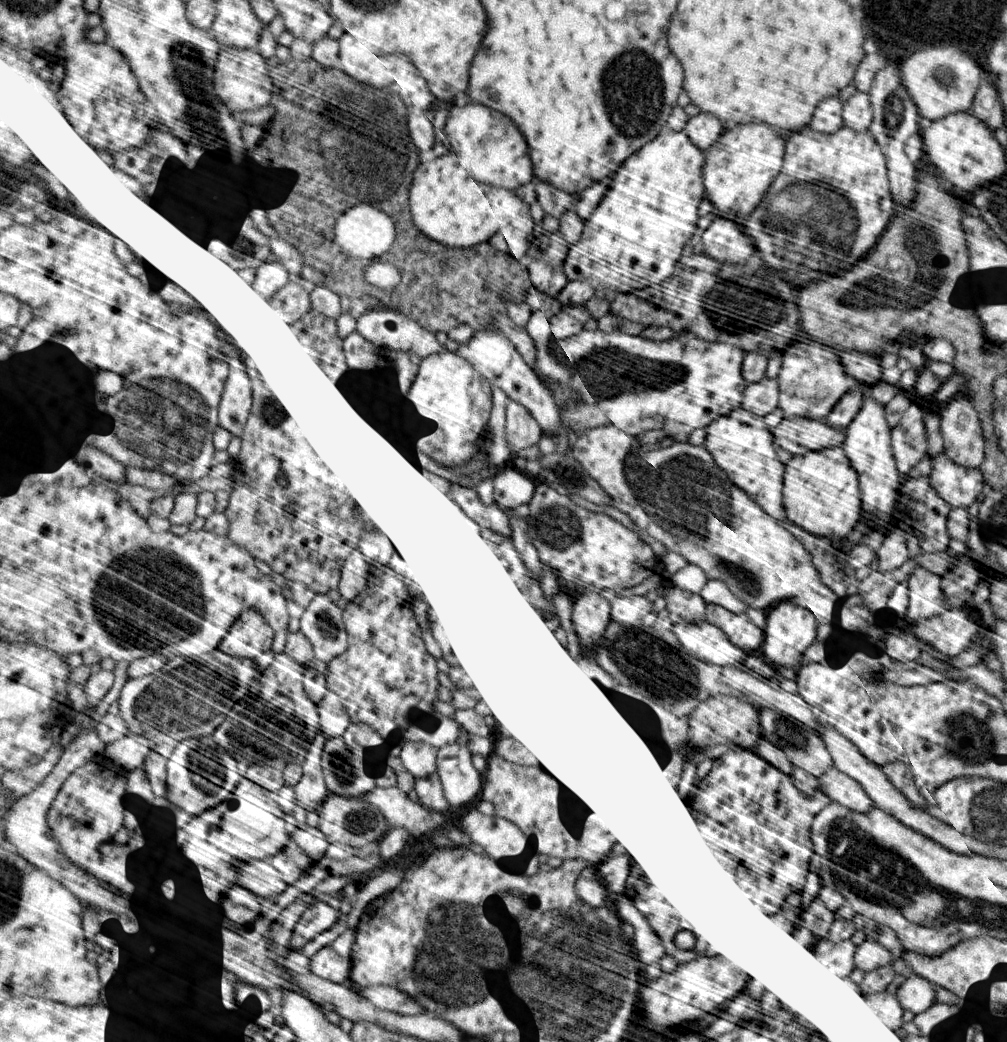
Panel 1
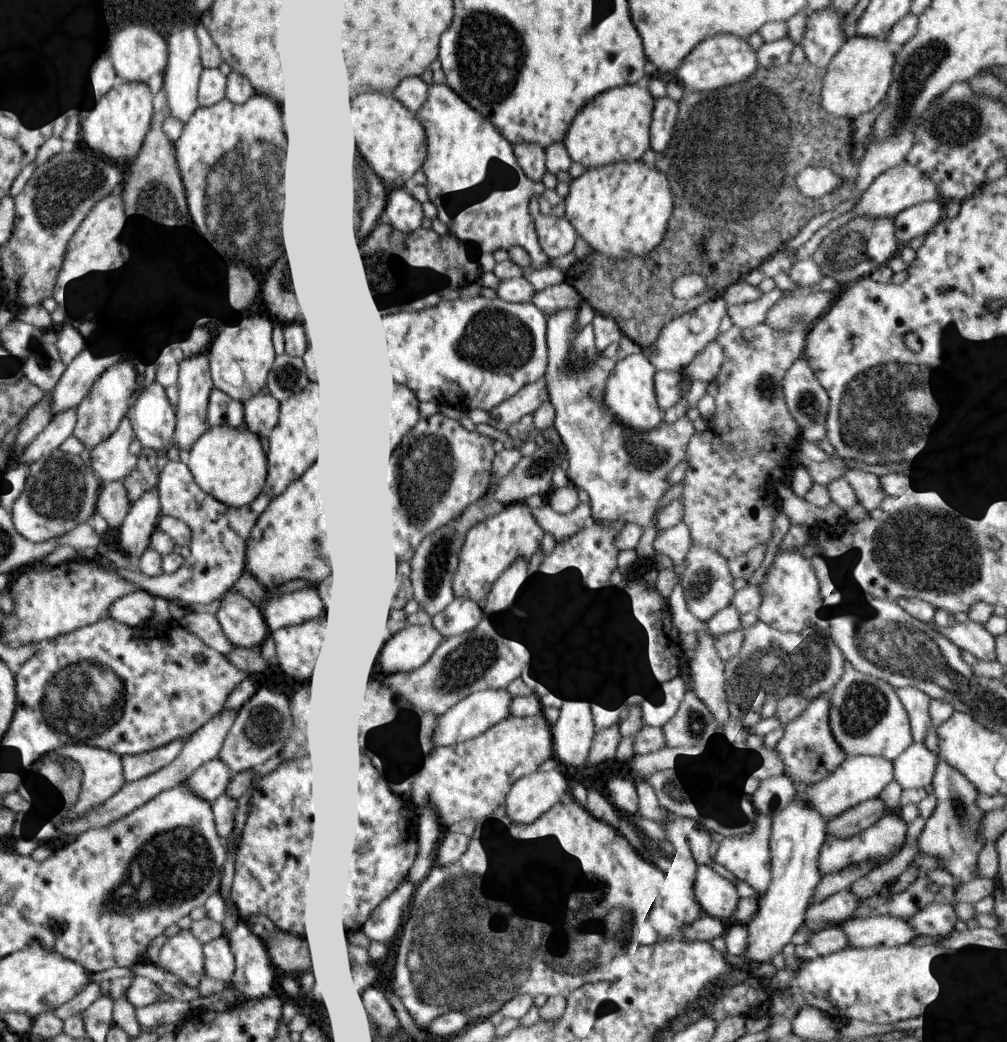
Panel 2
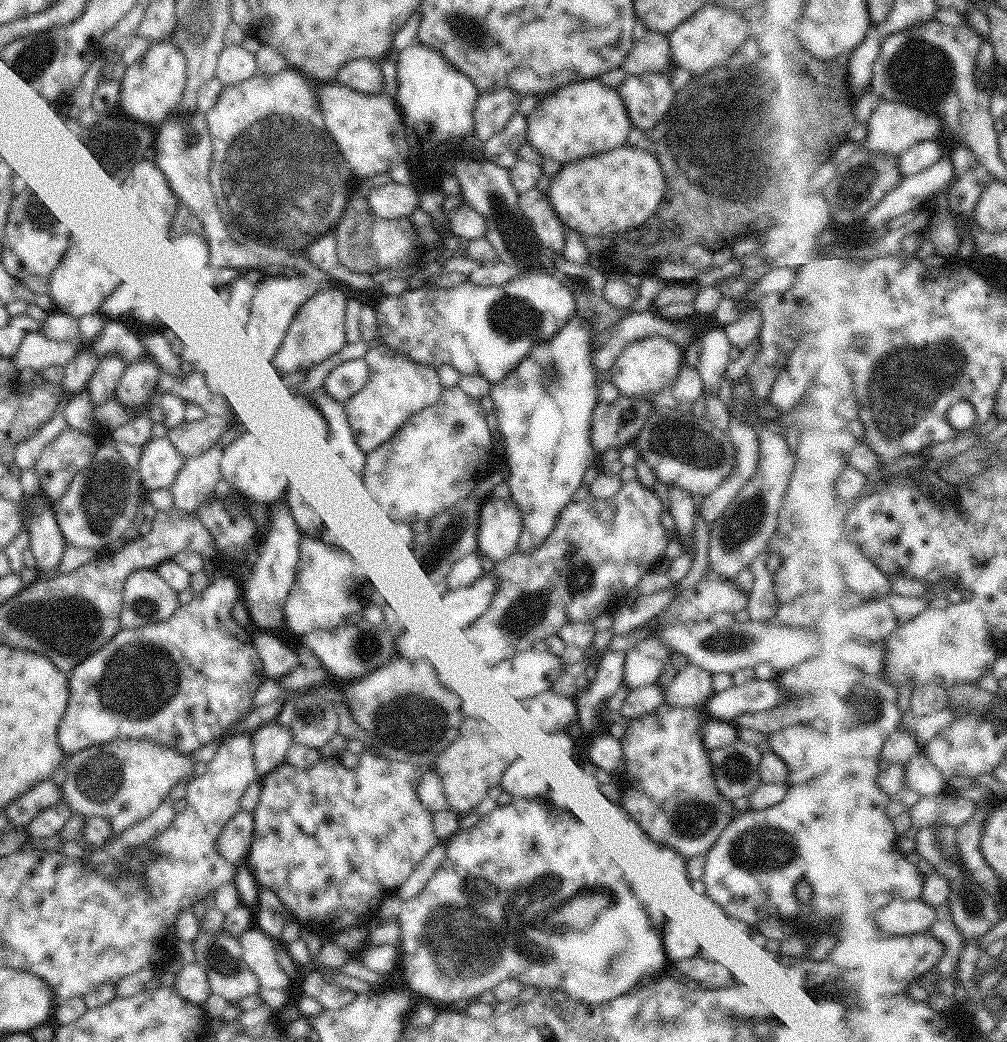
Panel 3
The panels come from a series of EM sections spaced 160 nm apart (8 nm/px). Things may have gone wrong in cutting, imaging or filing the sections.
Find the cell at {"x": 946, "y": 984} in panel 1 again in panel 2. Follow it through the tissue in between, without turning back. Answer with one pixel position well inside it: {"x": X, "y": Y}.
{"x": 36, "y": 982}

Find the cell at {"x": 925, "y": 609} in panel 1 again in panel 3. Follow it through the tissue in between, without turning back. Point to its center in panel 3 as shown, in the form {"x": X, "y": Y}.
{"x": 193, "y": 489}

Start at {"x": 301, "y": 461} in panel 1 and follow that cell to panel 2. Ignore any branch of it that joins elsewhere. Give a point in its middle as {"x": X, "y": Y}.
{"x": 729, "y": 497}

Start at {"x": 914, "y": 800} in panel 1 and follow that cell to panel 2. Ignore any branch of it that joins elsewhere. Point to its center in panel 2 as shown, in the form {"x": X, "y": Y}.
{"x": 137, "y": 767}

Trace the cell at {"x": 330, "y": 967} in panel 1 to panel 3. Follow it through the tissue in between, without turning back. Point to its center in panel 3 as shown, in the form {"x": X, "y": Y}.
{"x": 682, "y": 940}

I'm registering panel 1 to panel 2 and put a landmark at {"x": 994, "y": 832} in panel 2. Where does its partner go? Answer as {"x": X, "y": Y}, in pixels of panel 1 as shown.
{"x": 84, "y": 886}

